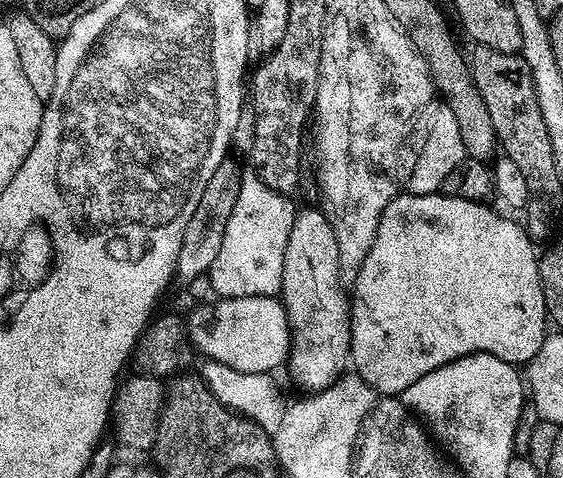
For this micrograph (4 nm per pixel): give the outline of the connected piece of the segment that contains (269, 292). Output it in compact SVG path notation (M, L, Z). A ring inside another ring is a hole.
M257 174L241 175L228 226L224 228L224 241L220 243L220 252L216 260L212 260L208 275L210 286L219 299L281 295L284 248L288 248L288 232L292 232L296 213L296 206L290 200L267 188Z

